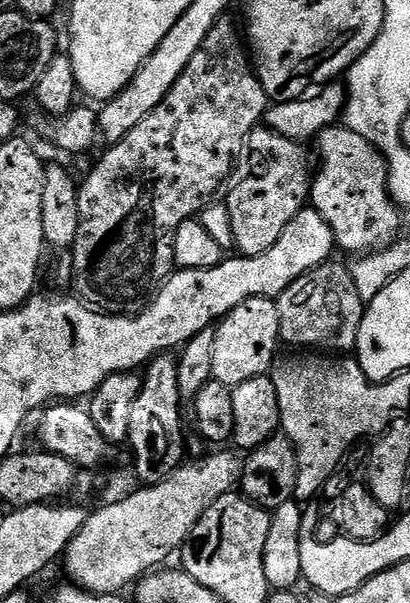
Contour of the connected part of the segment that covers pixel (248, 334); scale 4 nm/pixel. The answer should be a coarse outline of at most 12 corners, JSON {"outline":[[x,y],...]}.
{"outline":[[252,296],[215,325],[212,379],[269,375],[281,347],[275,299]]}

